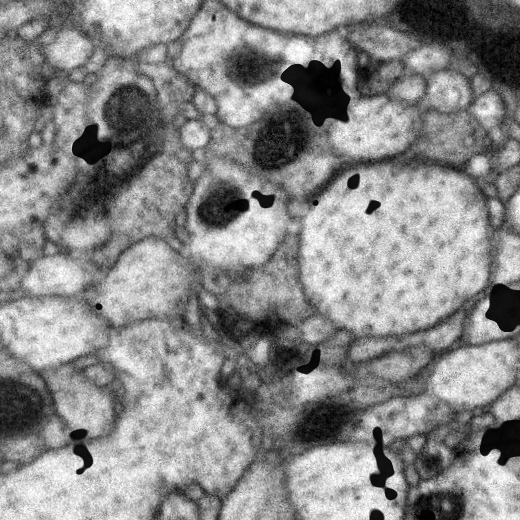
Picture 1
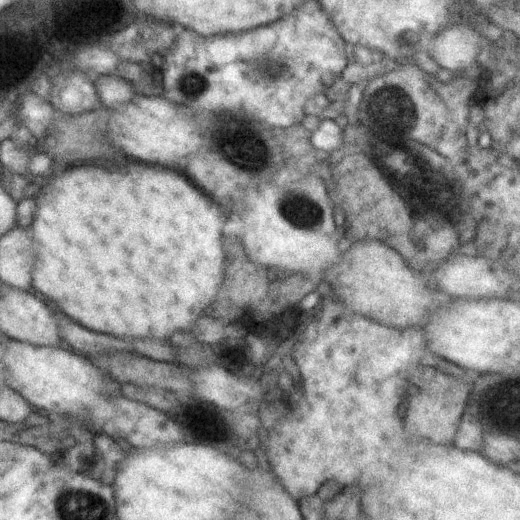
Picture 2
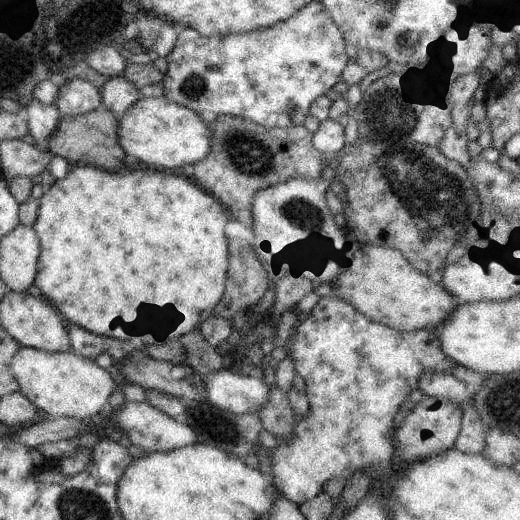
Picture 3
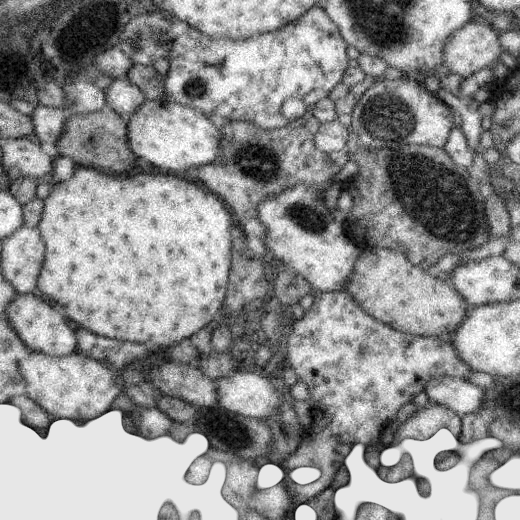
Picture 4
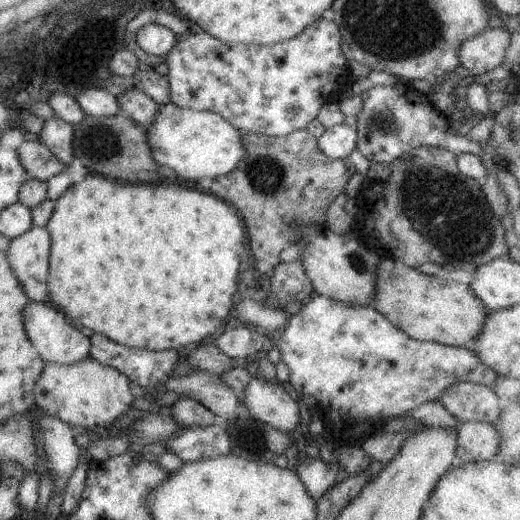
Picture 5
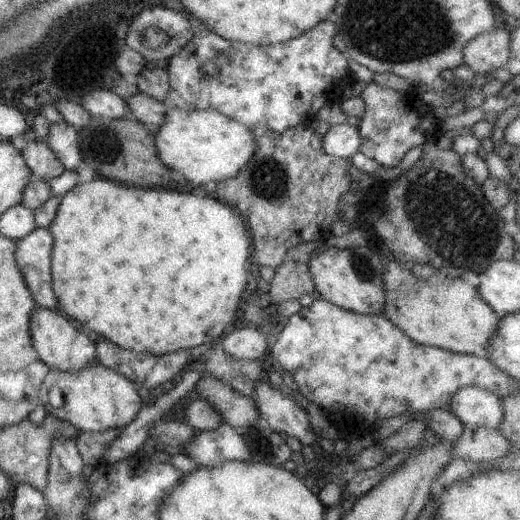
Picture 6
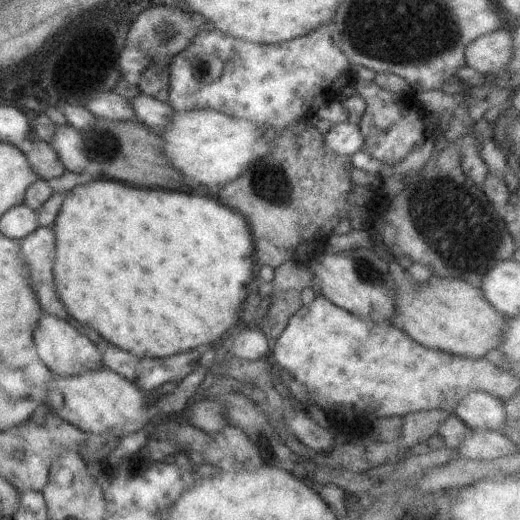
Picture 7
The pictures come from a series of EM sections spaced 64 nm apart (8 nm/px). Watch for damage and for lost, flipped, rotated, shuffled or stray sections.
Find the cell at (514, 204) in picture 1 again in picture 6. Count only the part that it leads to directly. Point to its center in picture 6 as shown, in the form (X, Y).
(18, 221)

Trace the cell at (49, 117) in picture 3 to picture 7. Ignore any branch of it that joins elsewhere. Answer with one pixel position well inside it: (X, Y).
(69, 143)

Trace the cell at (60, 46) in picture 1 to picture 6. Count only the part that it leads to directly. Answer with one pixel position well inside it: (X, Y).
(485, 55)

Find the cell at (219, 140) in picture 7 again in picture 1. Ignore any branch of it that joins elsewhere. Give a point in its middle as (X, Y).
(381, 127)

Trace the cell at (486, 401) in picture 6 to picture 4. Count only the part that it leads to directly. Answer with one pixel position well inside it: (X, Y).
(463, 398)

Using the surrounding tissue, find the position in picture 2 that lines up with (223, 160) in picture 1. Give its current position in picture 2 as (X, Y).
(296, 160)

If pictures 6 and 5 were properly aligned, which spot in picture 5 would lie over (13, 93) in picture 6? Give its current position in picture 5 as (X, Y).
(13, 93)

